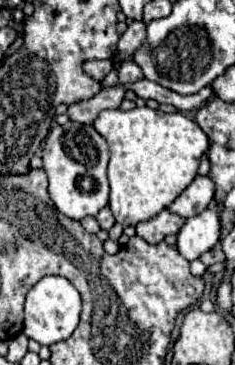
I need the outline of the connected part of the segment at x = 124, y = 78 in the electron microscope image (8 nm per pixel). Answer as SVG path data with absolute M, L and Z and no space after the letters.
M131 60L121 62L121 66L119 66L119 84L133 84L141 78L143 78L143 70L139 70L139 66L135 66L135 62L131 62Z

